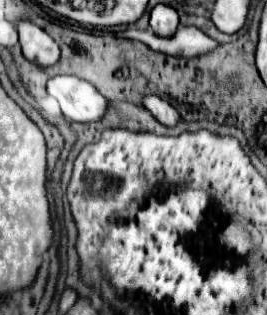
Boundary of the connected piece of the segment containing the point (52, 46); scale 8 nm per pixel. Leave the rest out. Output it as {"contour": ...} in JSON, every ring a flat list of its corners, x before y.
{"contour":[[21,20,17,24,17,30,19,30,19,44,29,62,43,66,43,68,59,62,61,50,57,42,43,28,35,26,29,20]]}

